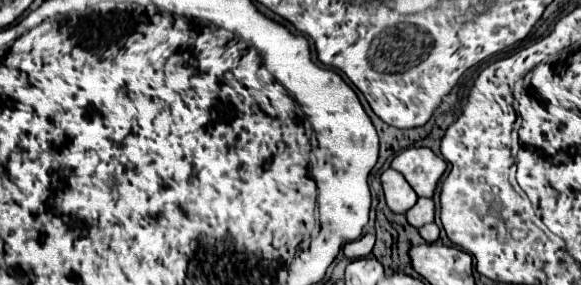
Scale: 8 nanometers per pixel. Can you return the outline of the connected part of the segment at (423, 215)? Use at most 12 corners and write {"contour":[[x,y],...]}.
{"contour":[[419,198],[405,216],[411,226],[433,222],[435,204]]}

